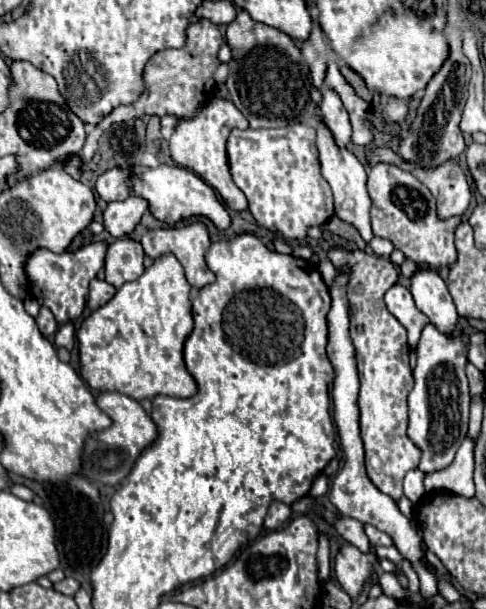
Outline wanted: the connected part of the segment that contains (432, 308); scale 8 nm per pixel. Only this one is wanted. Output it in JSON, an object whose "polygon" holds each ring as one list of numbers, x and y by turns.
{"polygon":[[416,271,410,281,416,307,440,333,452,335,458,329,458,313,444,279,436,271]]}

